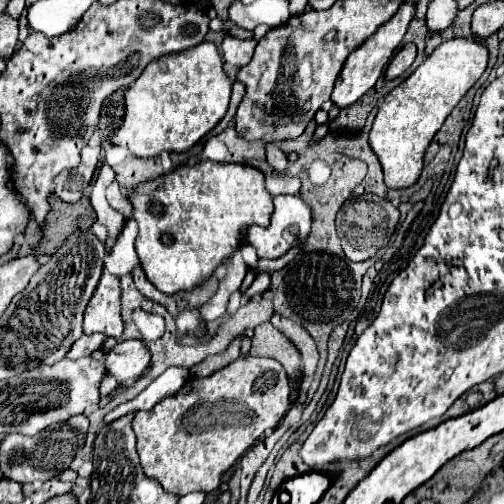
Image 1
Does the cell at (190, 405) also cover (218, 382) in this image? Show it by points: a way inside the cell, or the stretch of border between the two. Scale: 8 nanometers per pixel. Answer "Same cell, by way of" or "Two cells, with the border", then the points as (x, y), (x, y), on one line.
Same cell, by way of (201, 391)

